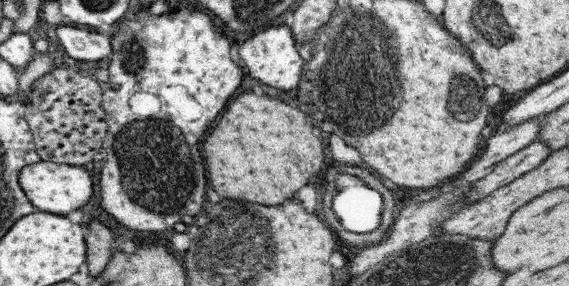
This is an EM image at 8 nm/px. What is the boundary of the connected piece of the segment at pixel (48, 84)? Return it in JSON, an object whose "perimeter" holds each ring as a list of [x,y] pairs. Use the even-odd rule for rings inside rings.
{"perimeter":[[[53,68],[36,79],[31,87],[24,116],[41,159],[90,167],[93,157],[103,151],[102,143],[108,130],[102,106],[103,89],[98,80],[70,68]]]}

